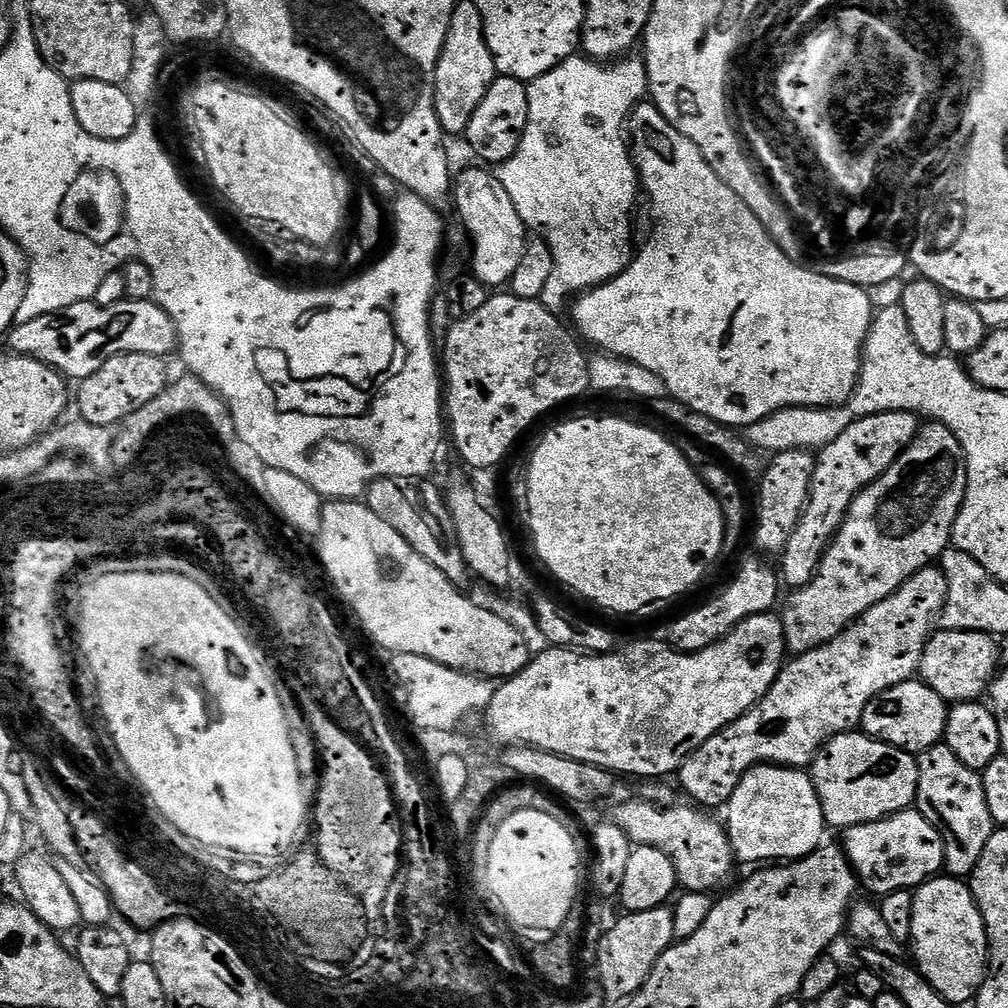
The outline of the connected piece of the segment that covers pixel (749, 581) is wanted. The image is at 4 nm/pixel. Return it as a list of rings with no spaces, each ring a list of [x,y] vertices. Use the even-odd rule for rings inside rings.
[[[744,564],[740,573],[732,580],[732,585],[721,596],[713,598],[709,604],[672,620],[661,632],[659,639],[675,648],[677,652],[697,652],[706,646],[710,646],[721,636],[728,635],[733,628],[737,628],[742,621],[751,616],[757,616],[763,612],[772,612],[775,609],[776,595],[782,589],[781,581],[775,567],[768,564]]]

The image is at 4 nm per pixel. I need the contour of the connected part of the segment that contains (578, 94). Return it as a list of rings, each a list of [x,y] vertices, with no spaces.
[[[577,54],[564,60],[554,70],[539,76],[537,80],[528,84],[528,101],[530,102],[530,118],[526,122],[526,130],[522,134],[522,142],[518,150],[504,164],[499,165],[498,175],[502,186],[506,186],[506,194],[510,194],[510,202],[514,202],[514,210],[522,218],[525,229],[532,228],[539,239],[544,240],[554,254],[554,274],[550,282],[546,282],[546,290],[542,297],[543,303],[553,309],[560,308],[564,300],[571,301],[577,294],[583,294],[590,288],[596,288],[605,284],[607,280],[613,280],[618,274],[622,274],[632,263],[634,244],[632,248],[632,207],[636,204],[636,188],[638,192],[638,173],[634,163],[634,157],[626,143],[626,128],[629,123],[633,108],[641,103],[649,95],[648,67],[643,59],[621,58],[615,62],[597,62],[583,54]]]

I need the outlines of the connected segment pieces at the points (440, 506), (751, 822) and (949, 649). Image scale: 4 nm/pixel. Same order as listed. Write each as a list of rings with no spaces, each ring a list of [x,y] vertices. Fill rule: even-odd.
[[[387,476],[371,484],[366,493],[366,503],[386,526],[394,526],[402,538],[430,566],[442,570],[451,584],[463,585],[464,579],[469,579],[468,563],[462,554],[462,546],[458,542],[458,530],[454,530],[452,515],[443,491],[440,492],[431,484],[431,479],[415,476],[414,478],[394,478]]]
[[[774,764],[751,768],[724,808],[724,825],[732,851],[741,862],[788,862],[821,847],[826,825],[811,775],[803,769]]]
[[[943,630],[933,631],[928,637],[928,644],[924,647],[924,653],[920,659],[919,679],[934,690],[949,705],[955,706],[962,703],[979,701],[983,692],[984,695],[989,691],[990,685],[998,675],[998,667],[1001,663],[1000,649],[997,641],[989,636],[987,632],[971,632],[970,630]]]

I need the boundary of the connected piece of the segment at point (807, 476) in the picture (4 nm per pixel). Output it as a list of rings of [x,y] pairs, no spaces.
[[[795,448],[775,453],[767,461],[764,477],[758,482],[760,501],[754,504],[756,544],[764,552],[783,553],[790,534],[800,524],[800,515],[808,505],[808,491],[816,469],[816,456],[811,451]]]

